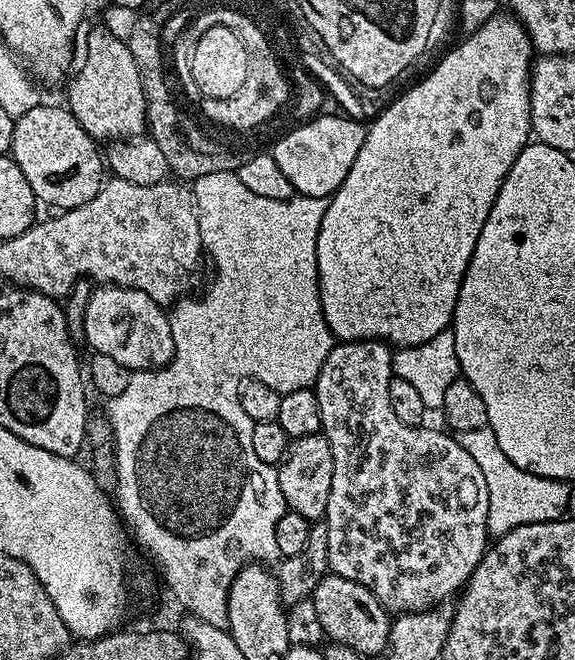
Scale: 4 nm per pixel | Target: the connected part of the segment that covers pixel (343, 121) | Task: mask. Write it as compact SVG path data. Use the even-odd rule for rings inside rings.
M349 116L318 118L318 123L312 128L301 129L300 132L292 136L287 136L283 143L272 150L274 162L278 162L278 167L282 169L282 174L290 178L293 189L301 196L313 196L322 198L331 197L332 193L346 182L346 174L350 174L350 166L354 166L354 158L358 158L358 150L362 150L364 141L365 125L359 120L352 120Z

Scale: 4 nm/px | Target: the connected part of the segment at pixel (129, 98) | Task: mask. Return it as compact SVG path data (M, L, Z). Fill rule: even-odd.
M104 28L94 29L88 36L84 61L78 68L79 64L76 77L74 72L67 81L66 107L78 118L82 130L97 142L131 142L143 137L148 126L147 96L139 65L127 43Z

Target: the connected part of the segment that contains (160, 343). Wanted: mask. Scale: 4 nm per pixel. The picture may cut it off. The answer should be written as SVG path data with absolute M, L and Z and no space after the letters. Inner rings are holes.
M105 283L103 286L93 287L92 297L89 299L89 305L86 306L84 344L87 347L92 347L91 351L95 354L106 354L109 358L116 359L119 364L126 366L131 373L151 372L153 368L167 368L174 358L174 334L170 330L168 318L169 313L165 311L161 304L154 302L154 298L150 298L150 294L142 294L142 290L134 290L133 288L121 288L119 284Z

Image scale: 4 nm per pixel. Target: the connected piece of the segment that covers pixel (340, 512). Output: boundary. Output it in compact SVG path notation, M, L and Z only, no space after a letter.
M346 340L333 343L330 354L326 354L326 362L322 362L322 370L318 374L314 391L318 398L318 410L322 413L322 434L330 442L330 454L334 454L334 478L330 481L330 502L326 502L326 514L323 521L329 528L329 569L342 578L357 580L362 586L371 588L378 598L378 602L389 613L403 614L405 612L427 612L445 603L447 596L455 597L467 584L468 579L474 574L478 562L490 547L488 535L488 511L490 510L490 494L486 494L486 478L462 450L455 435L447 431L439 432L429 426L406 426L395 416L394 409L390 406L390 382L394 375L392 369L392 352L383 340Z

